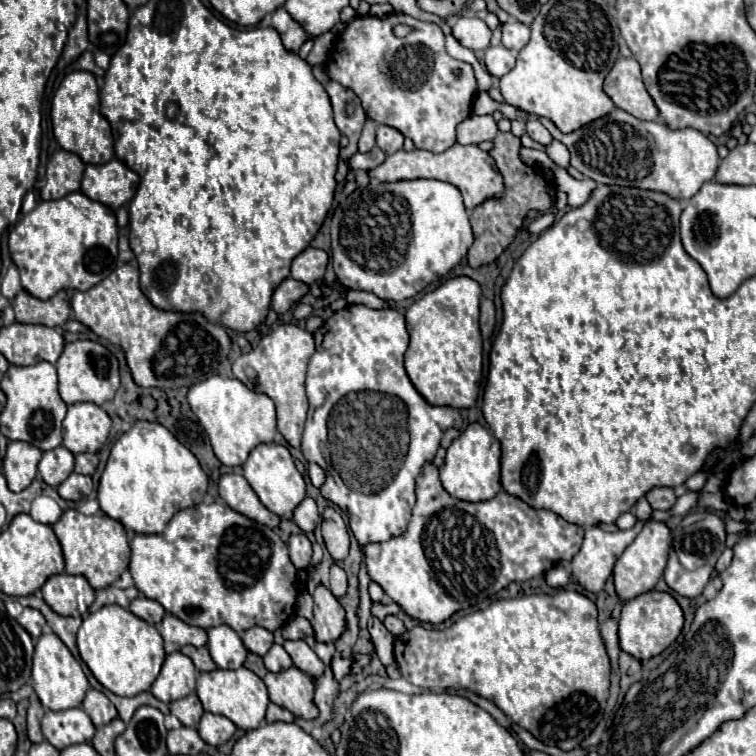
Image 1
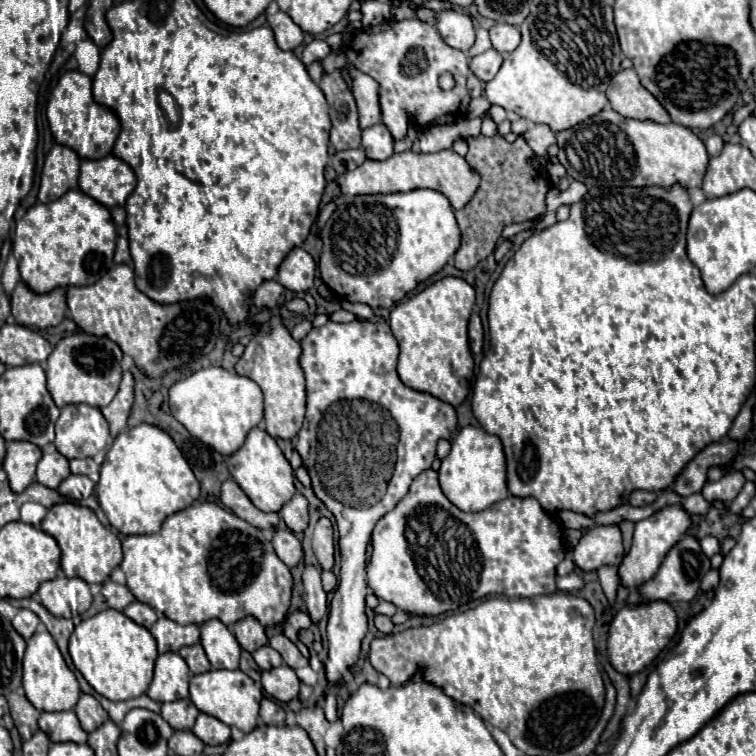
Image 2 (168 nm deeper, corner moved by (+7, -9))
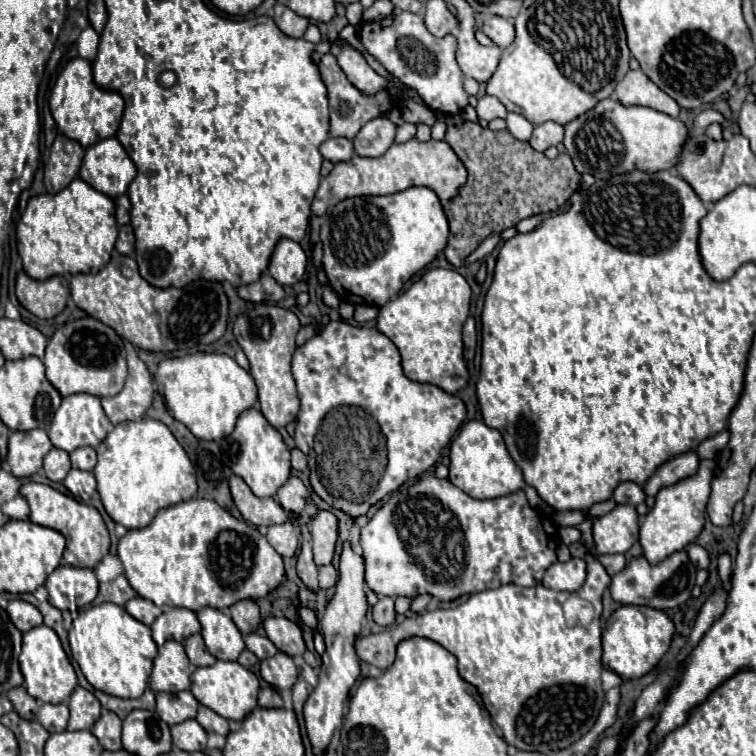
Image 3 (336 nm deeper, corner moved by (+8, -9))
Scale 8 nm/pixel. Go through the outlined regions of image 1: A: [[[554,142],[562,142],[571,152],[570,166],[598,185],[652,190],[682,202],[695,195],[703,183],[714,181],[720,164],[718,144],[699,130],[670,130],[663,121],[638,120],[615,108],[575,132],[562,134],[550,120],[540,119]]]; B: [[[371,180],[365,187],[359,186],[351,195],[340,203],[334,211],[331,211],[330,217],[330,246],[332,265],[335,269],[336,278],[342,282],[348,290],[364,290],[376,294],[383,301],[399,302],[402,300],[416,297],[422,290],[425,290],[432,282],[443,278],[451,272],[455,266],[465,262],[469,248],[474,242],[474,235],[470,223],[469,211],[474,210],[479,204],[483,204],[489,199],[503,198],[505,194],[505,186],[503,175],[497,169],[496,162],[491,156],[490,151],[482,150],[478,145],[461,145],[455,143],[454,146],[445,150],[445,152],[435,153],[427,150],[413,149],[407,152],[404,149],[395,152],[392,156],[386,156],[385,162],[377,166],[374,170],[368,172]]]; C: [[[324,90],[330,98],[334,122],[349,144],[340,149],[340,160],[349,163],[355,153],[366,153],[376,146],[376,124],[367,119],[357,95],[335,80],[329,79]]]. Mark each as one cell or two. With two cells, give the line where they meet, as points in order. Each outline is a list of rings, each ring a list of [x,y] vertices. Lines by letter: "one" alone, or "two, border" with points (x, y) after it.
A: one
B: two, border (371, 179), (396, 181), (421, 177), (448, 181), (458, 189), (464, 208), (468, 212)
C: two, border (367, 119), (357, 140), (358, 152)

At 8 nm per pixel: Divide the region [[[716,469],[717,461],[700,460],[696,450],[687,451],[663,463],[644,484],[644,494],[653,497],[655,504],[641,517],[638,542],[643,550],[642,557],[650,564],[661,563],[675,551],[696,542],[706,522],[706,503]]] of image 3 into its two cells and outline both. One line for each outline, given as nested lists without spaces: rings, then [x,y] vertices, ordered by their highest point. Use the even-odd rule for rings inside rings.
[[[696,450],[684,452],[682,455],[667,460],[667,463],[663,463],[644,484],[644,494],[655,498],[661,489],[692,477],[699,468],[699,462],[700,458]]]
[[[703,459],[692,477],[687,477],[671,487],[665,487],[657,493],[653,508],[641,517],[638,542],[641,544],[642,557],[650,564],[658,564],[675,551],[686,549],[696,542],[706,522],[706,503],[711,489],[711,480],[717,469],[717,461]]]

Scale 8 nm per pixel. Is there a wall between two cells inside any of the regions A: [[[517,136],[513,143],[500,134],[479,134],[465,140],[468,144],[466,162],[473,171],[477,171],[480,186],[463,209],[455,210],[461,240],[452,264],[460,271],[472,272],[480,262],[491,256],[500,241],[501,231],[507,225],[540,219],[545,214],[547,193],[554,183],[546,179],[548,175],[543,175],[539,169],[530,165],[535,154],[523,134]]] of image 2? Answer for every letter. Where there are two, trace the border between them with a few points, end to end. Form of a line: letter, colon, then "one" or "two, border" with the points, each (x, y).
A: one

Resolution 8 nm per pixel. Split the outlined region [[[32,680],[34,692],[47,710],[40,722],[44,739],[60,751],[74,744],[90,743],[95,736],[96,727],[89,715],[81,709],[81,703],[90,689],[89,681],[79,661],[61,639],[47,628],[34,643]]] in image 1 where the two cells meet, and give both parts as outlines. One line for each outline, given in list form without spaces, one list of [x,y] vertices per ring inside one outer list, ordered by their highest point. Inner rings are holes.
[[[47,628],[34,643],[32,680],[34,681],[34,692],[39,697],[41,705],[46,710],[53,712],[81,707],[86,692],[90,689],[89,681],[79,661],[74,658],[61,639]]]
[[[81,707],[60,712],[47,710],[40,726],[44,739],[60,751],[74,744],[90,743],[96,731]]]

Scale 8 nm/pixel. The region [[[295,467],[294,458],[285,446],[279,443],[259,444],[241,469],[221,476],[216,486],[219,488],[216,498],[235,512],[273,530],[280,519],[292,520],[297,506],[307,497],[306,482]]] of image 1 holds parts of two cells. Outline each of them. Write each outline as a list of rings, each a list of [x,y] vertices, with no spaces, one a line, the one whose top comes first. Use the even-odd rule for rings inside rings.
[[[271,443],[256,446],[239,471],[247,479],[259,497],[259,501],[267,510],[279,516],[279,519],[292,520],[297,506],[307,497],[306,482],[295,467],[295,461],[290,451],[279,443]]]
[[[232,470],[231,473],[221,476],[216,486],[216,489],[218,488],[219,496],[216,496],[217,500],[227,504],[235,512],[239,512],[246,518],[250,518],[254,522],[258,522],[259,525],[272,530],[280,523],[279,516],[272,514],[263,506],[259,497],[239,470]]]

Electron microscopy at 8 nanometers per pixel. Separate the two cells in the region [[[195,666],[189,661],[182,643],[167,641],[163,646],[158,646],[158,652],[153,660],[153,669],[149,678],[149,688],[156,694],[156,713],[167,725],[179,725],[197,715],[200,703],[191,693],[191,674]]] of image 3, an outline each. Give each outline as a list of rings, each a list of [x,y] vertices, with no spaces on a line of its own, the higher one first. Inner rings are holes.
[[[167,641],[163,646],[158,646],[149,678],[149,688],[155,694],[176,694],[176,692],[190,690],[191,674],[195,669],[182,643]]]
[[[191,690],[176,692],[176,694],[156,694],[156,713],[169,725],[169,728],[188,719],[194,719],[199,706],[200,703]]]

